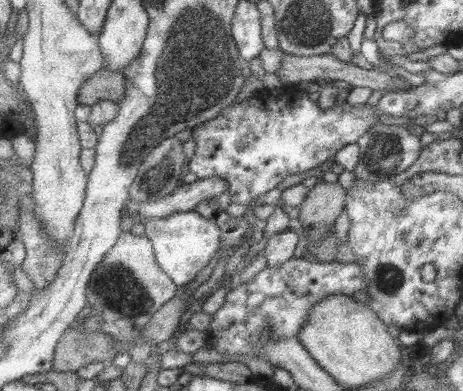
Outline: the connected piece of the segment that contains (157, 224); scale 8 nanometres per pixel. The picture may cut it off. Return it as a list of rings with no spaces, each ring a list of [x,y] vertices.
[[[196,210],[178,212],[164,219],[150,219],[146,228],[146,234],[154,241],[159,263],[180,286],[195,281],[197,275],[217,257],[221,249],[222,227]]]

